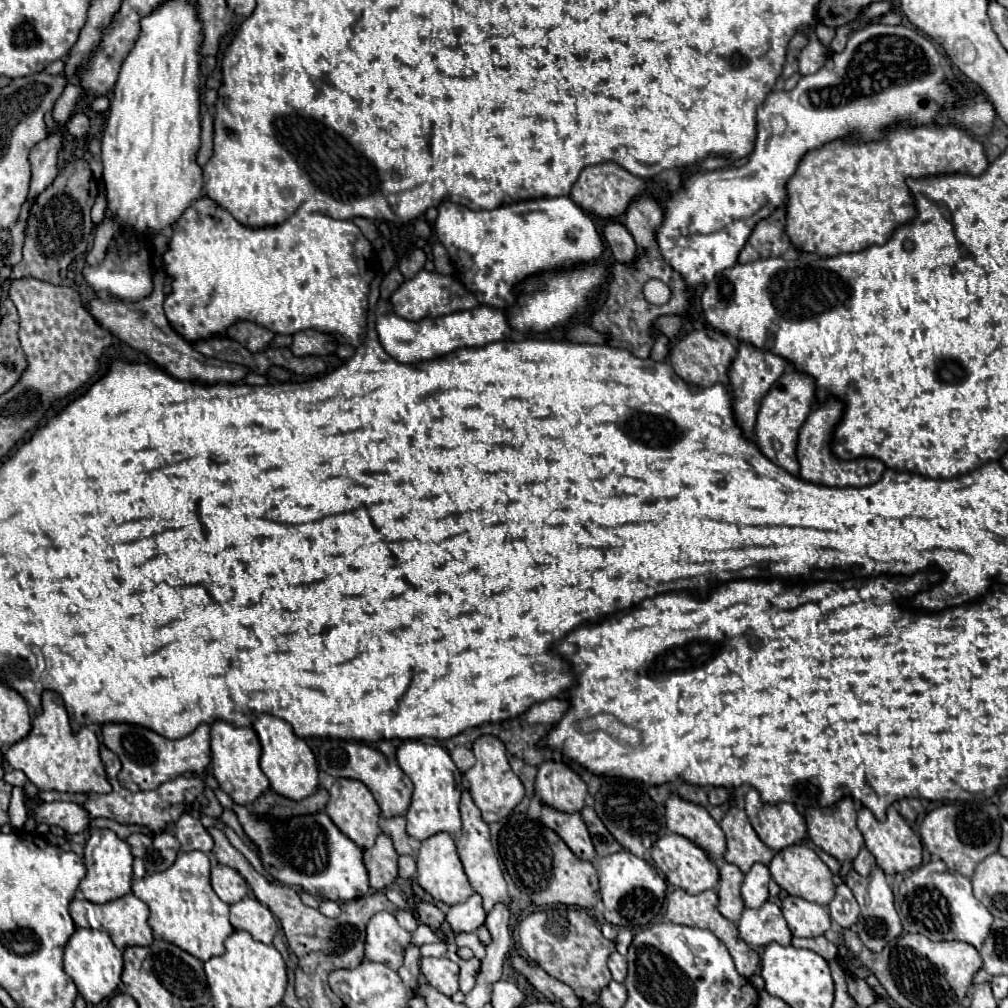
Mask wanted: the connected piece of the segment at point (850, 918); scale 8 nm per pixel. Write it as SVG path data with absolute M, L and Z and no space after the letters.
M845 883L837 885L837 895L829 903L829 911L831 911L831 919L837 925L841 925L841 927L855 925L855 921L859 917L859 905Z

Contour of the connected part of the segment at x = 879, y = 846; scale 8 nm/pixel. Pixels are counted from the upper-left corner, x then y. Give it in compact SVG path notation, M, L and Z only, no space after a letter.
M895 807L887 809L887 819L879 823L869 809L861 809L857 817L857 827L865 839L865 847L875 855L877 865L883 869L885 875L897 875L911 869L917 869L921 865L921 839L913 833L913 829L907 825L907 821L897 813Z

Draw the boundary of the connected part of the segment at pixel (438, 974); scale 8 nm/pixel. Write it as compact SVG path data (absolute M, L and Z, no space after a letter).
M421 957L421 973L433 989L447 997L459 991L459 967L447 957Z

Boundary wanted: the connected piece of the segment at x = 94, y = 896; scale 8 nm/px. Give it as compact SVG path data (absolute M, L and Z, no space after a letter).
M91 829L91 837L85 843L83 861L87 867L87 875L79 885L79 891L83 897L91 903L109 903L113 899L119 899L131 891L131 879L133 879L133 855L129 851L129 845L121 841L113 831L109 829Z

